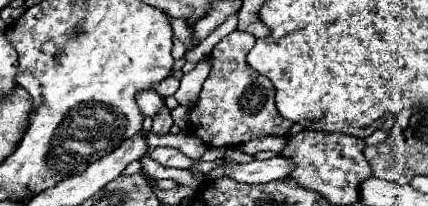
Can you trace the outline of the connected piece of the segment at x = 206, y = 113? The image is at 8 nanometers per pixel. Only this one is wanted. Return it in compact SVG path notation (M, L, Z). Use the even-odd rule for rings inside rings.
M231 32L211 52L213 70L203 84L197 104L189 112L189 126L195 136L199 136L207 146L225 146L237 148L251 138L261 136L285 136L291 128L291 122L285 120L275 108L275 88L273 84L253 72L245 56L253 48L255 36L249 32Z

